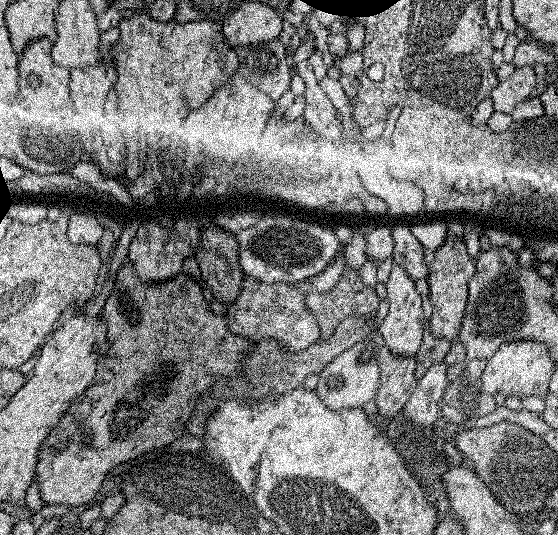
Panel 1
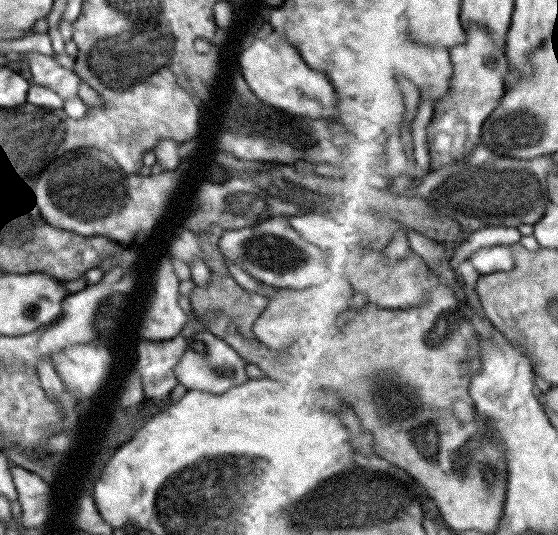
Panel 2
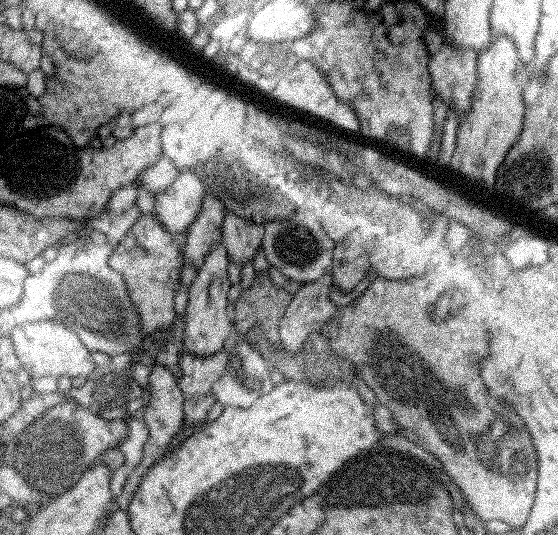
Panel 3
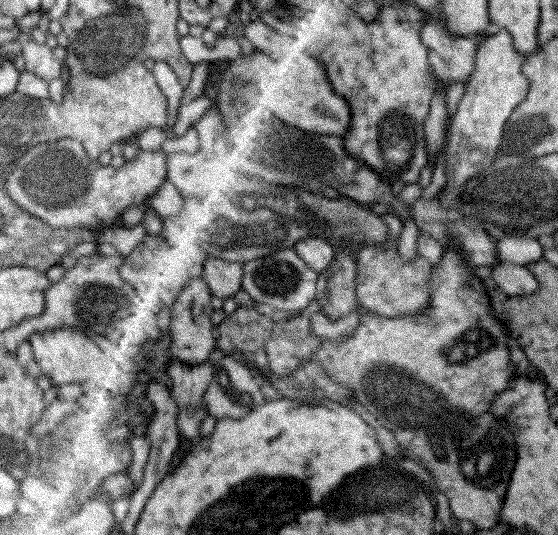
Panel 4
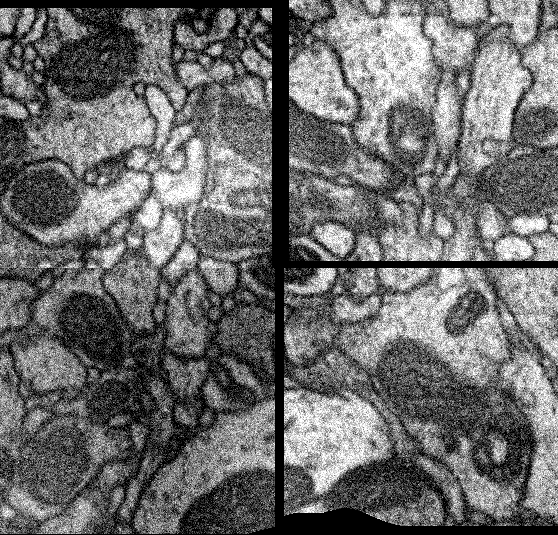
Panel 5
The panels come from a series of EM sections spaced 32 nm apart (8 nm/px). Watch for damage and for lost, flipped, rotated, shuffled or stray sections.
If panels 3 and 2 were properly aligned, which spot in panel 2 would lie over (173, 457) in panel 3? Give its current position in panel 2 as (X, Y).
(139, 439)

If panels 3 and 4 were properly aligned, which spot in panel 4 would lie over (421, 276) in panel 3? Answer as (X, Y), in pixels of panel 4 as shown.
(424, 318)

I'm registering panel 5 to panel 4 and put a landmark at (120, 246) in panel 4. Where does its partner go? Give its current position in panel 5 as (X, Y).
(103, 265)

